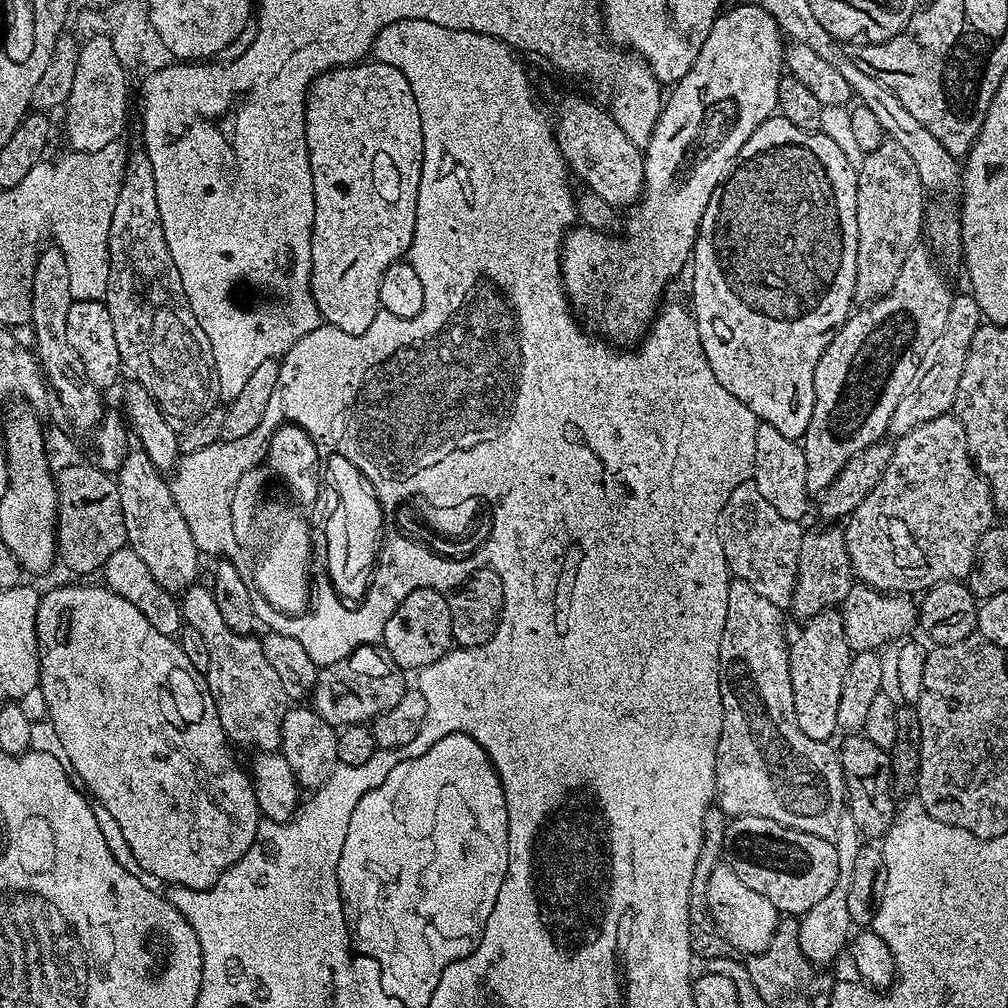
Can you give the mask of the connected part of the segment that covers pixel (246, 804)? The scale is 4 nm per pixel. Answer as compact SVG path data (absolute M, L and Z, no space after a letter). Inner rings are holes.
M68 584L65 588L52 588L41 595L36 611L36 651L40 653L38 696L44 699L44 704L48 707L46 719L53 724L54 731L58 734L67 767L87 789L91 799L118 822L131 853L138 858L145 874L149 877L152 875L156 880L165 880L165 885L192 888L195 892L212 888L222 873L234 866L238 858L246 854L246 850L250 850L262 819L249 773L245 769L243 772L239 762L232 757L233 749L228 735L222 730L222 722L218 722L218 710L214 706L205 673L194 670L192 663L186 659L186 654L182 654L179 643L171 636L158 634L150 618L146 618L146 614L142 614L142 610L134 606L134 602L126 602L126 598L114 594L107 586L99 587L83 588L80 584Z

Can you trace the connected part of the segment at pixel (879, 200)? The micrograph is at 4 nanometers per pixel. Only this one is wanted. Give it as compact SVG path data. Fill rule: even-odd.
M885 138L878 146L878 150L867 153L862 162L862 166L856 174L856 185L858 186L858 254L856 255L856 281L854 282L854 294L856 295L855 303L863 306L872 303L873 300L878 300L894 286L894 278L898 278L898 270L902 270L902 262L906 262L906 258L910 254L910 250L917 247L918 241L922 236L922 229L924 227L924 206L926 203L926 189L919 177L918 169L910 158L909 152L905 147L900 146L898 142Z

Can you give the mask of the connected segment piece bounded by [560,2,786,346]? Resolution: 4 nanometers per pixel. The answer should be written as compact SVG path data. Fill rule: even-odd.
M759 3L740 4L737 8L730 9L729 12L728 9L721 11L720 15L716 17L716 21L712 23L710 34L706 34L706 42L702 42L702 50L698 50L698 58L694 58L694 66L690 66L690 70L686 75L681 80L676 81L674 87L669 91L673 92L669 96L667 93L666 99L663 101L660 110L660 121L654 126L654 134L650 138L648 147L643 149L644 191L640 199L631 205L630 211L627 213L627 215L629 214L628 220L626 216L626 227L622 232L624 240L619 240L619 235L596 232L594 229L583 226L576 226L571 230L565 231L564 243L560 246L560 275L568 307L597 337L603 338L609 345L621 346L620 344L632 344L634 342L636 344L647 333L652 321L656 319L657 311L661 307L660 299L663 298L664 291L668 288L668 283L683 268L685 271L692 255L692 248L696 245L696 235L700 229L702 214L706 214L706 206L710 202L712 191L724 183L725 176L728 175L736 156L742 150L742 146L746 146L750 134L754 134L754 130L758 130L758 126L762 126L762 122L766 122L769 116L777 111L778 82L785 71L785 47L786 40L779 26L776 25L771 14L765 8L760 7Z

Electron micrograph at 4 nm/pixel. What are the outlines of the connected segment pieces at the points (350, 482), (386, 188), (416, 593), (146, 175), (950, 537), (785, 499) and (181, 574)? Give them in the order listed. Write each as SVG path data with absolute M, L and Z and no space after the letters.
M331 453L328 460L328 474L338 496L338 507L343 510L344 522L344 562L342 580L356 580L365 575L374 565L384 530L383 507L379 497L372 491L366 479L349 459Z
M361 62L349 64L346 68L332 68L322 73L317 80L313 80L308 87L308 96L304 99L304 129L310 158L310 174L314 182L314 226L310 250L312 268L308 272L308 289L312 292L323 323L333 324L338 330L357 336L366 331L370 322L374 322L374 318L382 311L378 302L378 282L382 282L382 274L386 274L388 267L397 263L412 244L420 171L424 161L424 139L422 122L418 118L418 102L414 102L414 94L410 94L410 82L406 82L406 74L402 74L402 70L394 70L394 66Z
M419 588L411 592L398 606L398 610L390 614L384 627L382 648L402 670L425 668L430 666L430 662L438 662L438 658L453 651L454 641L447 595L432 588Z
M142 150L129 155L116 190L112 214L108 218L108 281L104 283L102 299L114 326L114 339L118 341L123 371L127 375L129 372L132 375L129 377L148 391L148 396L165 416L176 422L191 422L217 407L216 371L212 365L210 342L206 342L206 334L202 334L190 310L180 276L168 253L158 214L150 158Z
M947 414L931 418L928 422L922 422L916 429L910 430L909 433L899 437L892 444L892 457L890 458L890 466L886 466L886 474L882 474L882 478L878 478L878 486L874 486L874 490L870 490L870 494L866 494L866 498L862 498L862 506L855 508L843 525L844 541L855 579L878 592L889 594L920 594L929 588L933 588L938 582L946 582L947 580L967 581L970 566L974 566L974 554L978 550L978 542L982 538L982 534L986 534L986 530L993 527L995 520L992 519L995 518L996 511L998 511L998 508L994 503L988 481L980 475L972 462L971 456L968 455L966 430L962 430L962 422L958 417L954 414Z
M757 423L754 430L754 470L752 480L758 486L758 494L782 514L782 518L803 521L808 512L810 493L806 486L806 454L797 441L786 438L774 426Z
M139 446L129 447L125 452L124 461L120 463L114 479L118 486L118 498L122 498L127 547L132 548L142 562L146 562L158 586L173 594L183 594L197 583L202 554L196 549L194 534L190 534L190 526L186 526L182 510L178 510L174 502L169 481L150 462L150 458L146 458Z

